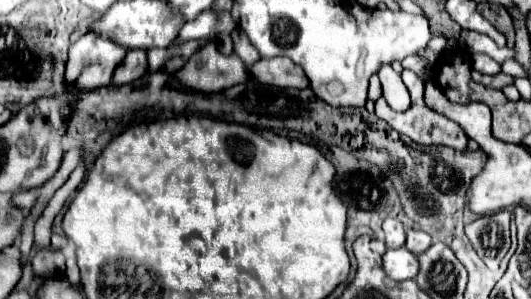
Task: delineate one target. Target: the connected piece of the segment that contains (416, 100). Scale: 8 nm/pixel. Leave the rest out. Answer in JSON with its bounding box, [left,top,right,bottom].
[376,70,466,150]

